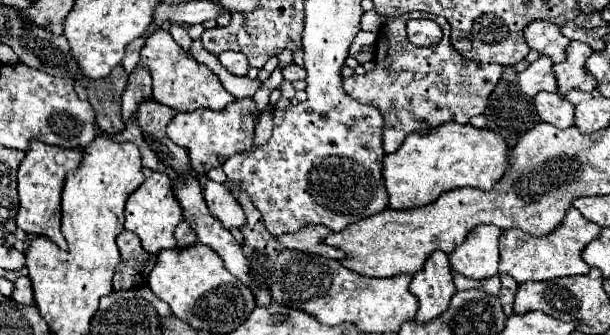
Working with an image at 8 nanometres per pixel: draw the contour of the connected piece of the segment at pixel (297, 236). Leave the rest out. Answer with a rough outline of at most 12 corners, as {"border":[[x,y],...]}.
{"border":[[306,226],[278,240],[284,248],[314,252],[324,258],[346,258],[346,252],[328,246],[326,226]]}

